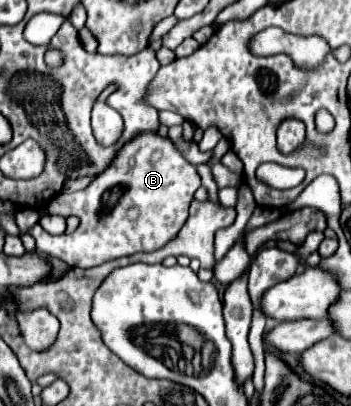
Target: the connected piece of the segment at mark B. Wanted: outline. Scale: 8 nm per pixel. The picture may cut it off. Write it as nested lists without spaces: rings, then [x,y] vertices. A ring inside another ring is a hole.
[[[140,133],[136,139],[128,141],[112,161],[112,165],[94,177],[94,181],[84,189],[76,193],[62,191],[50,201],[50,215],[76,215],[80,219],[80,225],[74,233],[64,235],[50,235],[40,225],[30,229],[30,235],[36,239],[36,247],[40,253],[62,259],[68,267],[96,267],[104,261],[112,261],[116,257],[134,255],[140,251],[156,251],[164,247],[176,233],[182,229],[184,221],[188,219],[188,207],[192,203],[192,197],[198,187],[202,185],[202,179],[192,163],[188,163],[182,153],[176,149],[176,145],[166,137],[160,137],[158,133]]]

